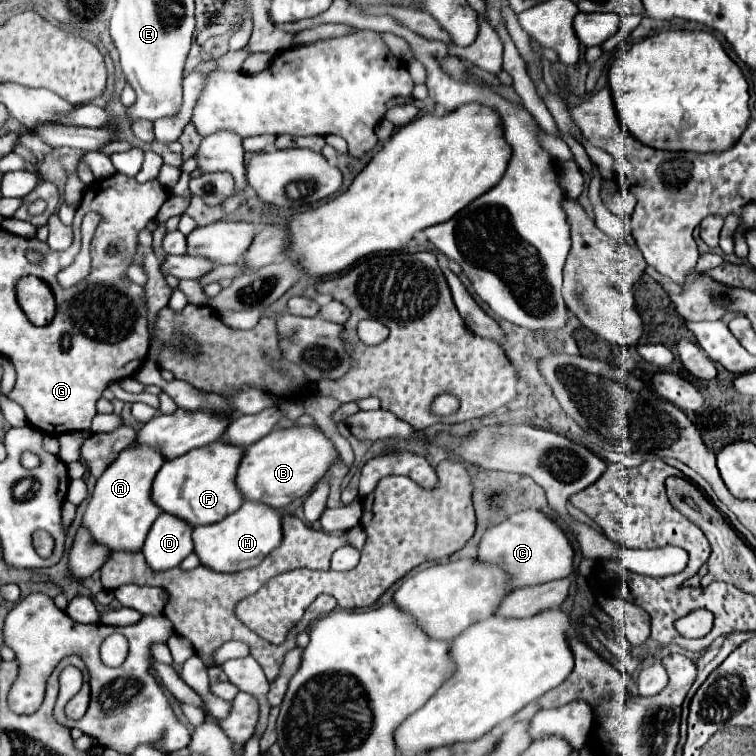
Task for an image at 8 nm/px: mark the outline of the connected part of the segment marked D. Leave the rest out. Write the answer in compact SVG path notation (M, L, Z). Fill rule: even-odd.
M163 512L151 526L141 550L149 568L155 572L177 568L193 552L191 532L187 522Z

